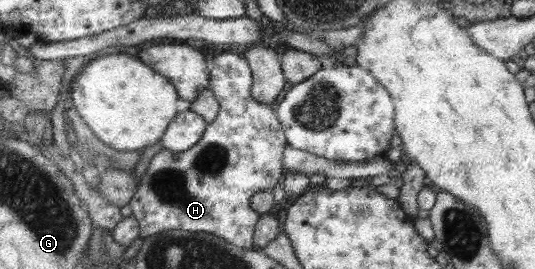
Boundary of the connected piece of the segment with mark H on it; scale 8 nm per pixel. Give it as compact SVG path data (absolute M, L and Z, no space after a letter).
M224 52L212 58L210 90L218 101L216 116L205 126L201 139L184 152L161 150L156 153L131 196L130 214L139 224L138 240L163 231L206 232L227 241L235 248L254 250L254 229L258 214L250 205L255 192L271 189L284 175L283 150L287 142L272 105L260 103L251 95L250 65L240 53Z

